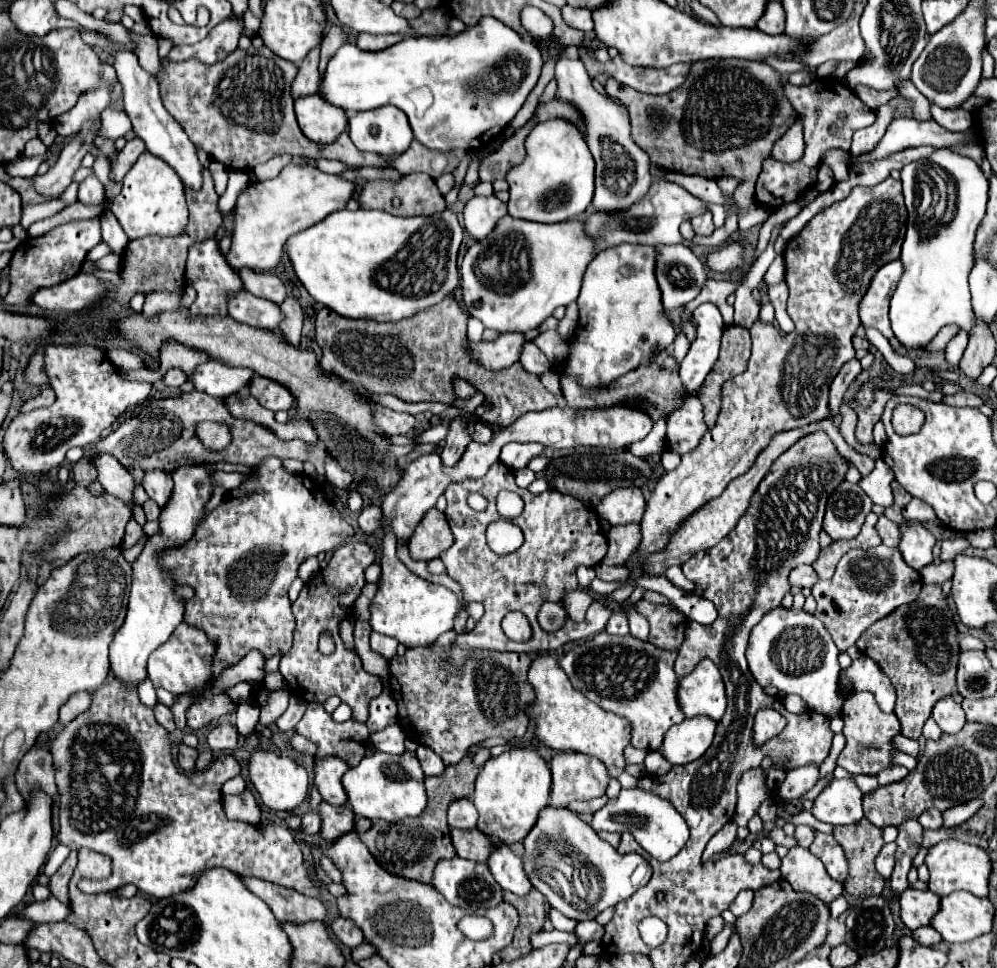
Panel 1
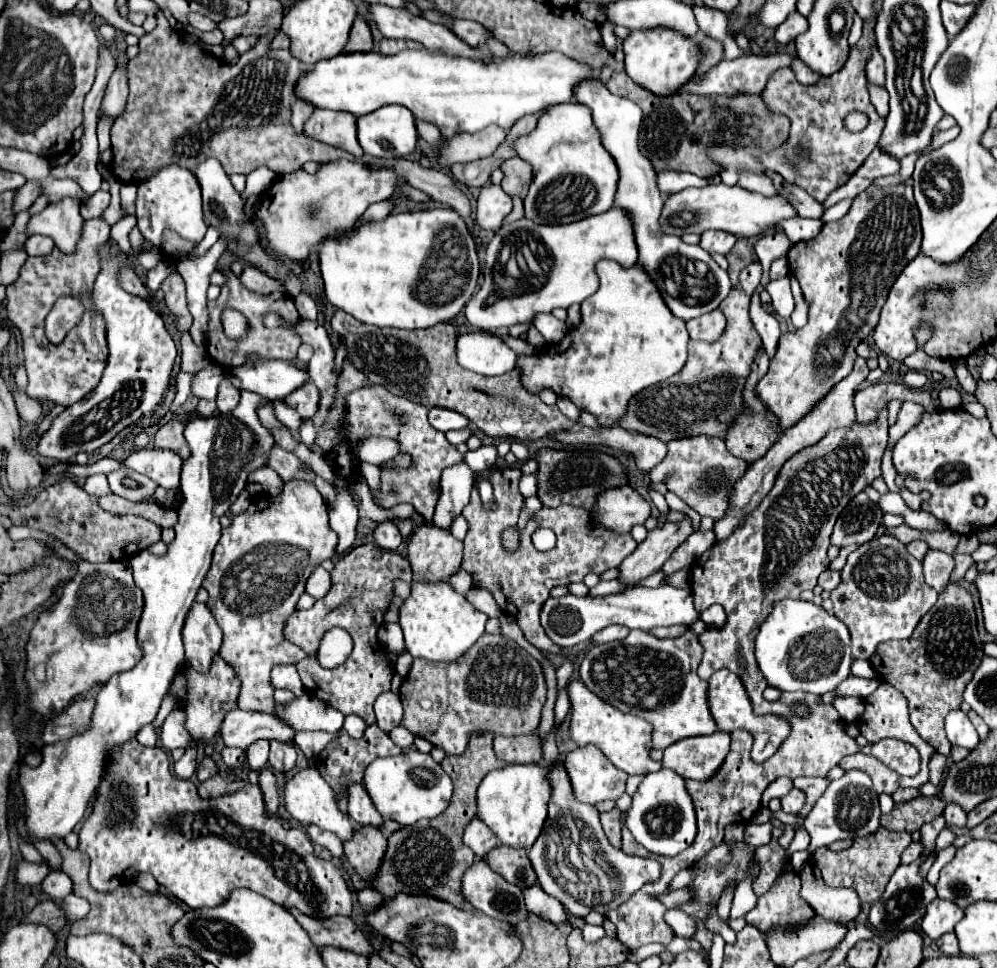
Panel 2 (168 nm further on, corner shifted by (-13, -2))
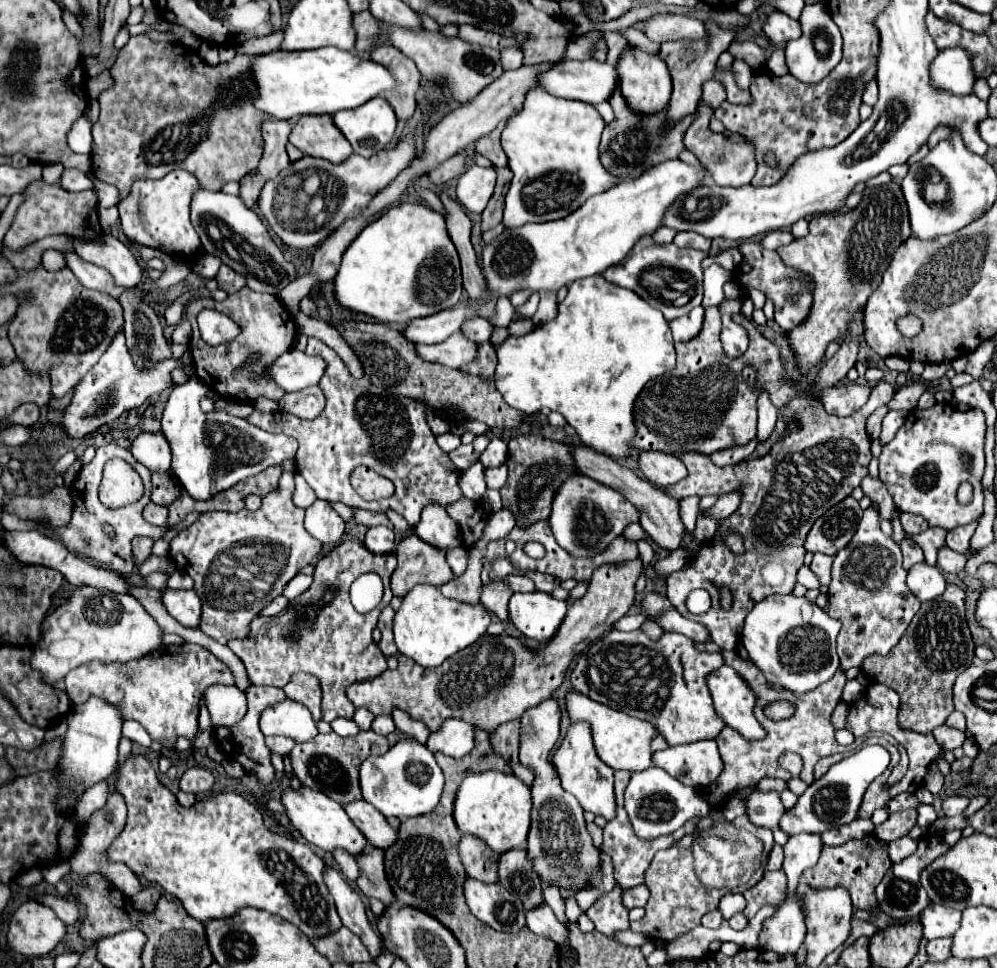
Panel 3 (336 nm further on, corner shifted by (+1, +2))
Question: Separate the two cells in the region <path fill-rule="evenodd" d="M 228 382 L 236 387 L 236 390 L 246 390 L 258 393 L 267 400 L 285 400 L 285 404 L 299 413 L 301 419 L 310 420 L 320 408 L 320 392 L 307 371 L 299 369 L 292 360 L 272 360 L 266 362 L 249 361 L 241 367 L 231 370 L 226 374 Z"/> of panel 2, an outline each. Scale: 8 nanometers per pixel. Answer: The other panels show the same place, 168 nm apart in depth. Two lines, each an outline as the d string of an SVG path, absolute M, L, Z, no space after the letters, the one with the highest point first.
M292 360L266 362L249 361L226 374L236 390L258 393L267 400L285 400L290 393L310 382L307 371L299 369Z
M313 381L299 387L285 399L285 404L299 413L301 419L310 420L320 408L320 392Z

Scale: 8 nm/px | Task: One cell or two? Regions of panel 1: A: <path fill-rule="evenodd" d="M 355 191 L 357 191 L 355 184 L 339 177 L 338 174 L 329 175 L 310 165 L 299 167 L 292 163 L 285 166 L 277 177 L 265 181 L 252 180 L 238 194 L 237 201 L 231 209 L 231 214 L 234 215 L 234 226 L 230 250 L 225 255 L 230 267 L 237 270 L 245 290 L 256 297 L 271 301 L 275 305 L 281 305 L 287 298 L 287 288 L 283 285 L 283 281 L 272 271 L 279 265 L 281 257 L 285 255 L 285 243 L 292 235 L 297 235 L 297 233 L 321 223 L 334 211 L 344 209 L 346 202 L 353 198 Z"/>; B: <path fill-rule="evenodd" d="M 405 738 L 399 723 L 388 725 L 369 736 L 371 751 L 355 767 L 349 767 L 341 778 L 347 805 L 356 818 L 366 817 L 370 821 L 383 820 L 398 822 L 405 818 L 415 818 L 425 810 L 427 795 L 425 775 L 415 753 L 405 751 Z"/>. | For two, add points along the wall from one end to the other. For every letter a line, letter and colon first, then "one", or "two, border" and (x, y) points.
A: two, border (237, 270), (254, 271), (271, 271)
B: two, border (372, 750), (394, 754), (405, 752)

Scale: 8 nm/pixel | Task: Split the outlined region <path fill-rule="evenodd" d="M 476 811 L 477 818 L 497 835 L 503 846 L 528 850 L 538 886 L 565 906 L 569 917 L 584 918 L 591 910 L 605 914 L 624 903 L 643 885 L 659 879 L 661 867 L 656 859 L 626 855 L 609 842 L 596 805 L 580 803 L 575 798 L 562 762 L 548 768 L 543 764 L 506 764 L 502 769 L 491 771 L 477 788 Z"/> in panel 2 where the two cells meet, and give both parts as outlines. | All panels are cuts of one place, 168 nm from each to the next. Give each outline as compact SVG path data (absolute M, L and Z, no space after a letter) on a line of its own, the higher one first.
M562 762L548 767L547 780L551 785L547 819L538 839L528 850L528 860L535 870L538 886L565 906L569 917L584 918L591 910L605 914L624 903L643 885L659 879L661 867L656 859L626 855L609 842L596 805L580 803L575 798Z
M506 764L504 768L496 769L488 773L487 776L484 777L483 781L481 781L479 784L476 793L476 816L477 818L481 819L482 823L487 825L488 829L491 829L491 831L497 835L498 841L500 841L503 846L531 850L531 847L533 847L536 839L538 839L539 834L541 833L541 830L543 830L544 823L547 819L548 800L550 799L551 793L551 785L547 780L547 772L548 768L546 768L543 764Z

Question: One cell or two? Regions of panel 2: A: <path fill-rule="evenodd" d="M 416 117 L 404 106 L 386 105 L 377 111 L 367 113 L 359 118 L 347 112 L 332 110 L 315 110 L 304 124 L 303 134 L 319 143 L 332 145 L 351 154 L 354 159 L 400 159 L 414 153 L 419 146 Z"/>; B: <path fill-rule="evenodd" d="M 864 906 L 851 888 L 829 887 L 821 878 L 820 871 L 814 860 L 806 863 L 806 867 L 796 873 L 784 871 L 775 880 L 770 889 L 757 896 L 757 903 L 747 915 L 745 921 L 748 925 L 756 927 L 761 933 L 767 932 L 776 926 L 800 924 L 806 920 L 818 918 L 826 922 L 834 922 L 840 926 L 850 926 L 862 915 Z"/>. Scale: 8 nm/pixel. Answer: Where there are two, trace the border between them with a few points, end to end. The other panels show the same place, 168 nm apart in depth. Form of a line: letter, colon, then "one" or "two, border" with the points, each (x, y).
A: two, border (357, 118), (355, 122), (357, 140), (365, 157)
B: two, border (798, 874), (801, 884), (798, 894), (816, 917)

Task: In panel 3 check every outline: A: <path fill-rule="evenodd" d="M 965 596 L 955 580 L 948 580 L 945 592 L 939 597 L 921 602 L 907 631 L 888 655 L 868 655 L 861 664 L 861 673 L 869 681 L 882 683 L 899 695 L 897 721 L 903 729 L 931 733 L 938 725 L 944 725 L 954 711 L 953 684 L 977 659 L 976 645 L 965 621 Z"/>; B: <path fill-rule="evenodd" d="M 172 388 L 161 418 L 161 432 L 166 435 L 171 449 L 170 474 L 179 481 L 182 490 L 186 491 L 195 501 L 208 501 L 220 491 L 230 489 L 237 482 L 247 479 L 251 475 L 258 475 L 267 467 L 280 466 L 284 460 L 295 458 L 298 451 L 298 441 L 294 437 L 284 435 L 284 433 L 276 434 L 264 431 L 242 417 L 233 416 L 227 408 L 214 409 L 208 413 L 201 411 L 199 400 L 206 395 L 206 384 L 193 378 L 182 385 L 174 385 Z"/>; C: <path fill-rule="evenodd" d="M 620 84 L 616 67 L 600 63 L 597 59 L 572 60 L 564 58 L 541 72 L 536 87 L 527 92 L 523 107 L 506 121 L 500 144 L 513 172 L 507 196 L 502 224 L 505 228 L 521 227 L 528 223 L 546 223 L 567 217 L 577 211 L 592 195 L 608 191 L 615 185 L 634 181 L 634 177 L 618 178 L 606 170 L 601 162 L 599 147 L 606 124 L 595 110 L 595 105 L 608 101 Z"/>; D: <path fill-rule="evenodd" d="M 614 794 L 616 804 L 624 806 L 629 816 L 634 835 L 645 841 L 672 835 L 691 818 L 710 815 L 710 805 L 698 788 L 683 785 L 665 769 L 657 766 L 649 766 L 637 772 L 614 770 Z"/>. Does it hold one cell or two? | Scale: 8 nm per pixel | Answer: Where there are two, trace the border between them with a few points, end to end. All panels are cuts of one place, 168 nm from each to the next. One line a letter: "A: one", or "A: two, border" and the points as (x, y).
A: one
B: one
C: two, border (536, 86), (542, 87), (557, 97), (582, 100), (594, 105)
D: two, border (631, 772), (623, 792), (624, 805)

